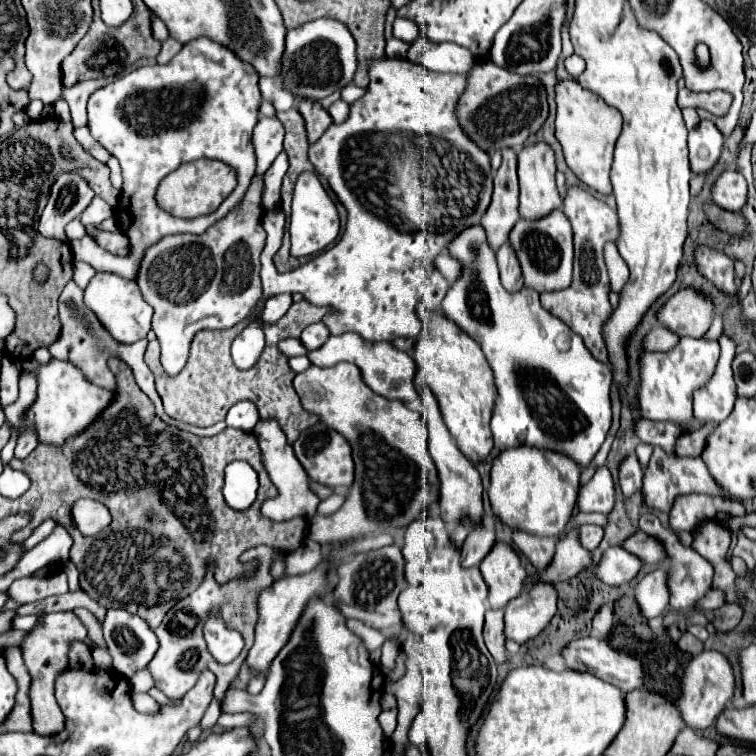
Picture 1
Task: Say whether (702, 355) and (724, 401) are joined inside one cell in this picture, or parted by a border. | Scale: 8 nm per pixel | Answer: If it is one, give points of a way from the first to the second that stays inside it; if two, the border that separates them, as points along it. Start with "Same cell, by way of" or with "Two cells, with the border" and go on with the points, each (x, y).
Two cells, with the border (701, 426), (693, 417), (693, 393), (700, 386), (707, 384), (708, 380), (711, 380), (711, 377), (714, 375), (721, 354), (718, 341)

